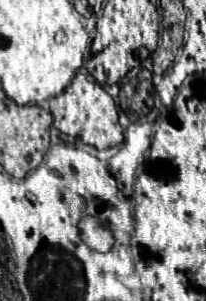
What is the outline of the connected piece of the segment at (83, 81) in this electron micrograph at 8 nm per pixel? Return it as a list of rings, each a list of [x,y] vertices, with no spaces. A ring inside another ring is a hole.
[[[78,73],[60,95],[50,99],[50,113],[54,117],[54,127],[70,137],[94,145],[96,149],[108,149],[122,143],[122,127],[118,123],[118,109],[114,99],[86,73]]]

